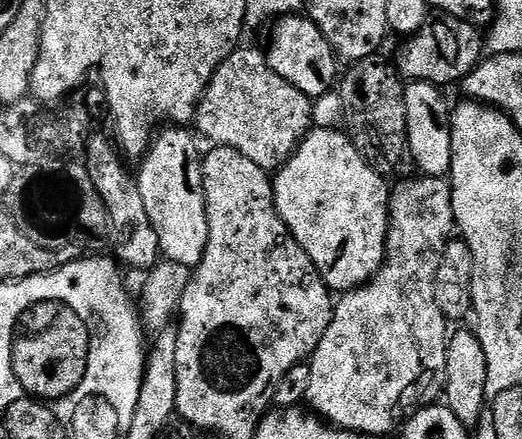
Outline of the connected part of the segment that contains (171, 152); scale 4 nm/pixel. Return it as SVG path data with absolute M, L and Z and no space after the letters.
M180 125L161 130L153 138L147 155L139 164L140 171L138 170L142 202L146 205L150 225L154 225L154 233L158 233L160 254L180 269L195 269L202 261L208 244L202 151L196 148L196 143L192 140L193 132L189 131Z

